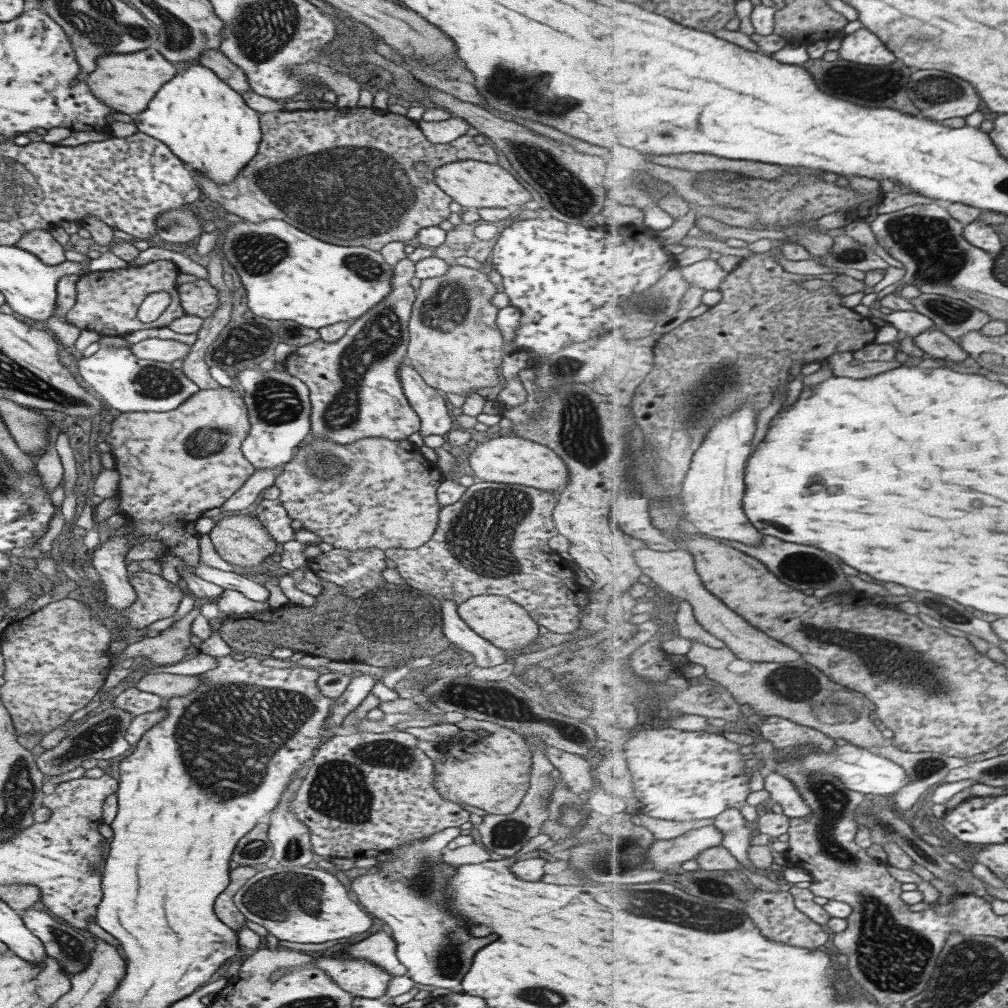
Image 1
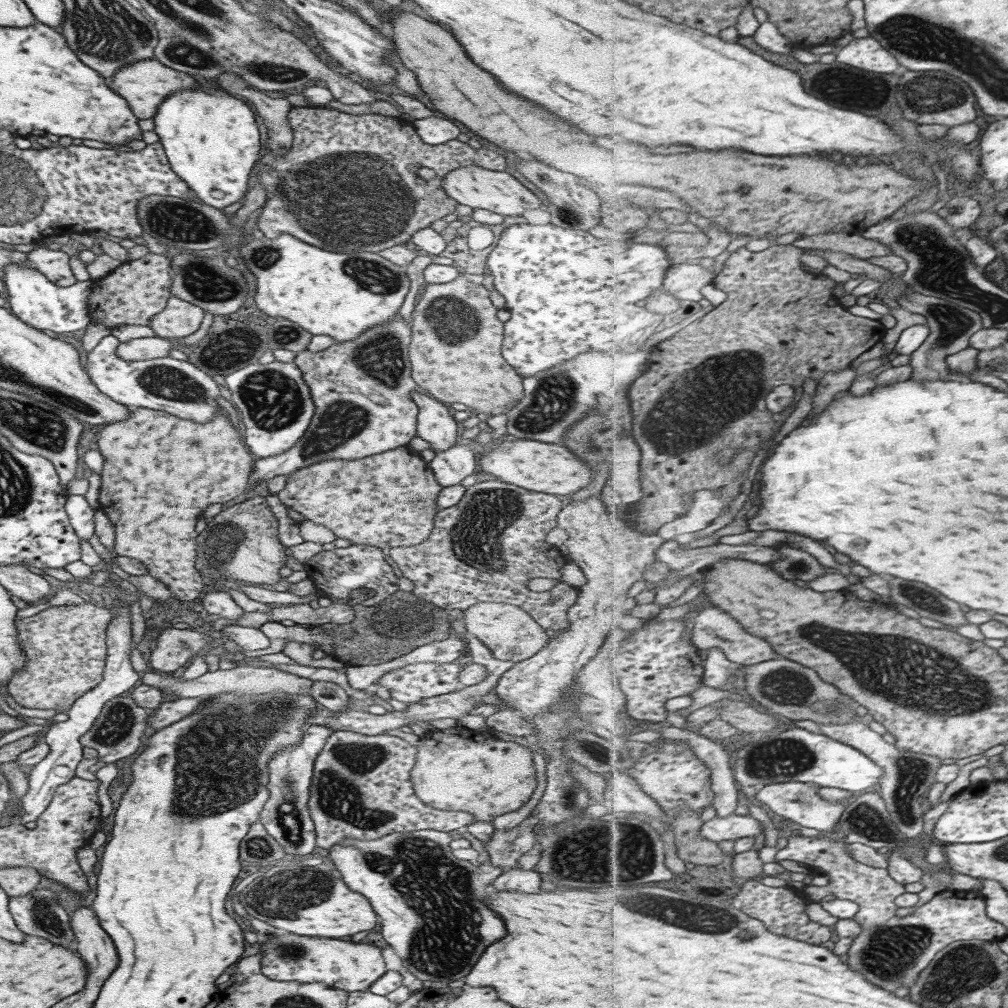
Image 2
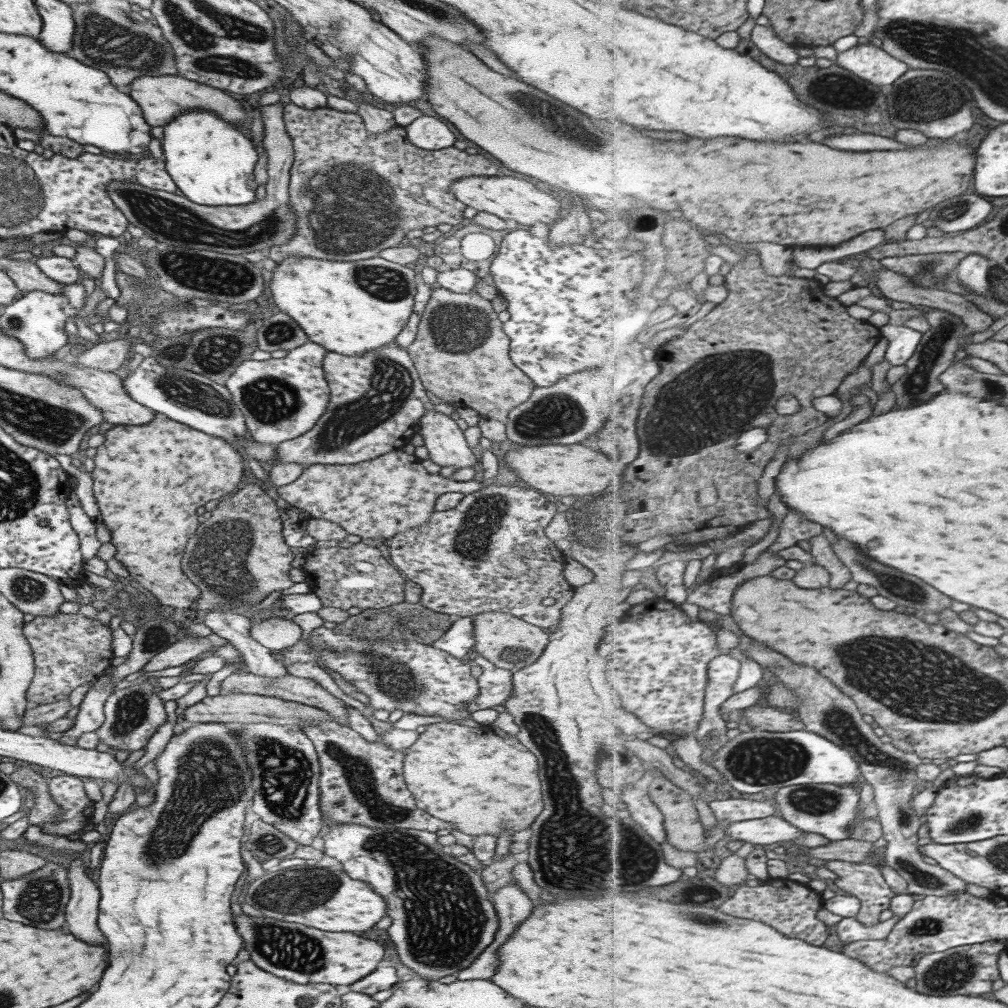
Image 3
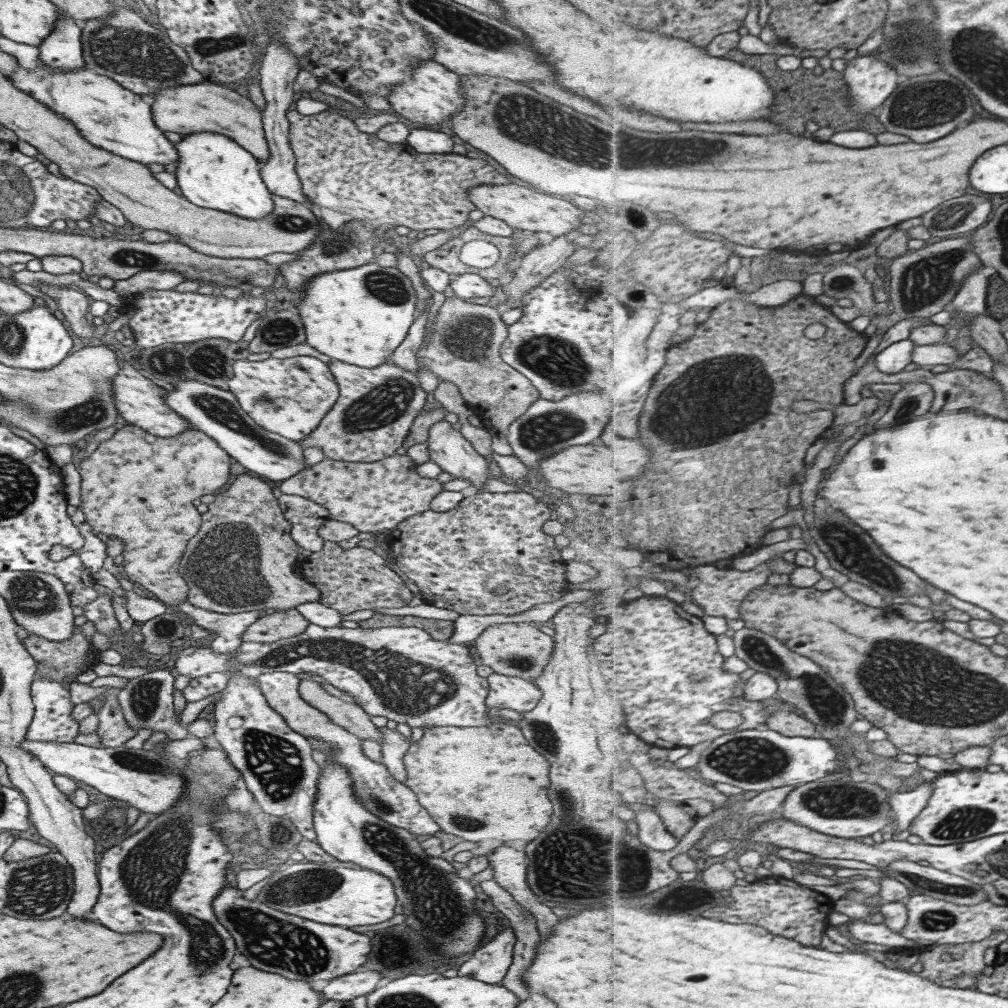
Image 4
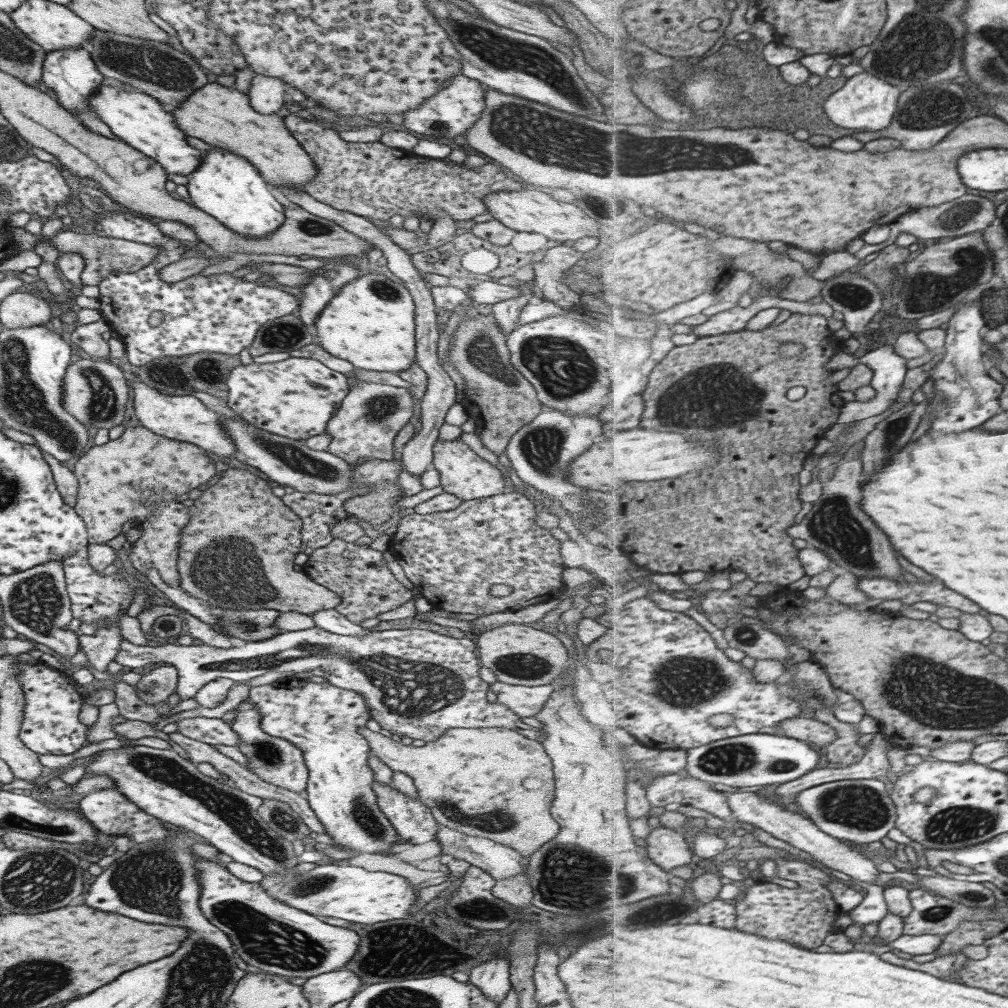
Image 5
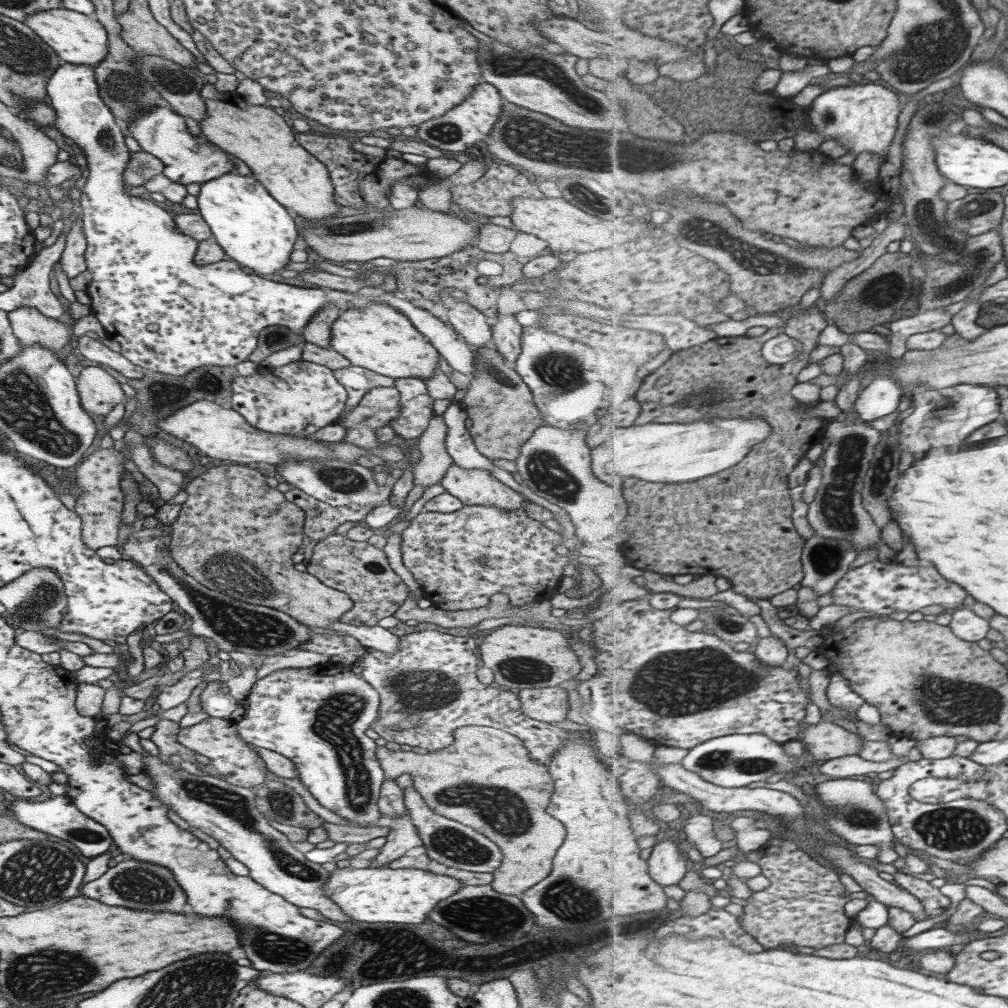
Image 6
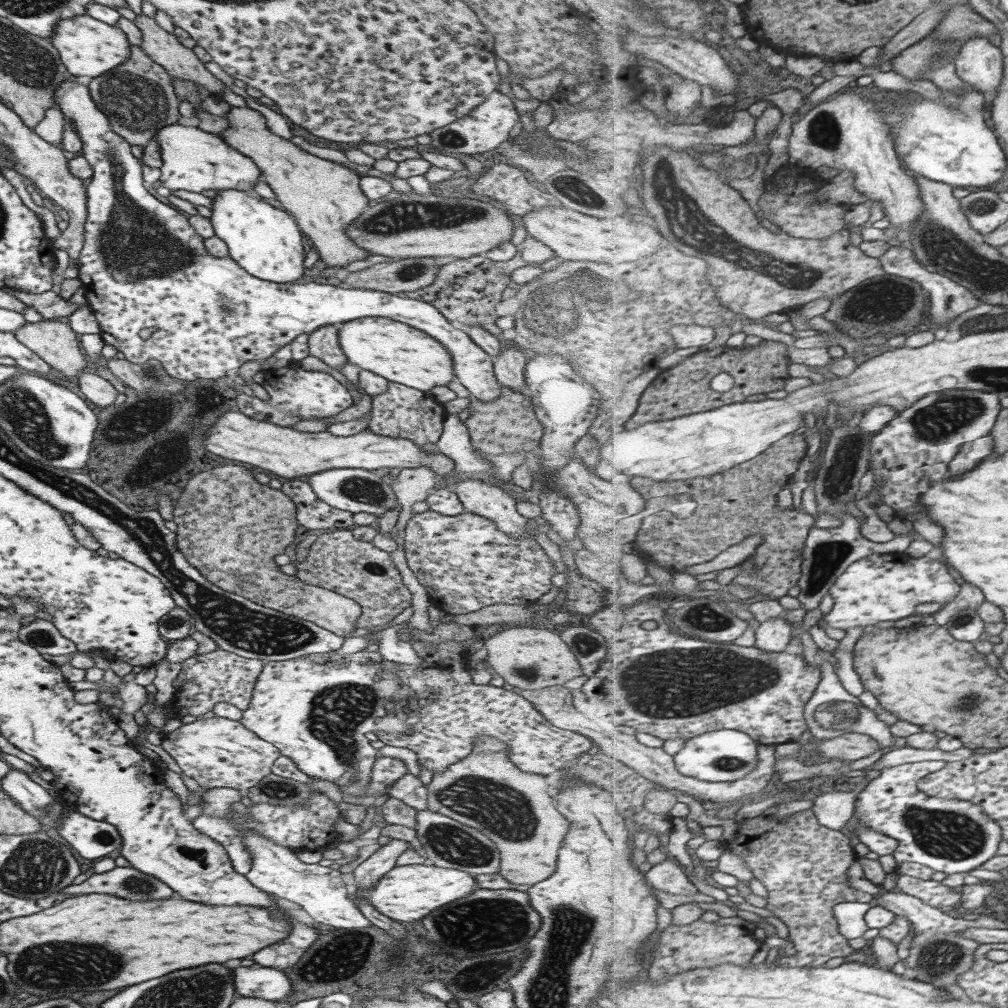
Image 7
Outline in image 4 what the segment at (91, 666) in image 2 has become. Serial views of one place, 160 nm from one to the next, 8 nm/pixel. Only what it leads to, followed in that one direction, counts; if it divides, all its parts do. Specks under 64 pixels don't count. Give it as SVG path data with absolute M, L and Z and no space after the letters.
M73 626L69 640L49 642L28 633L21 641L25 651L36 663L35 678L41 677L60 682L68 688L68 683L89 667L85 662L94 662L98 654L91 648L91 641L81 633L81 627Z

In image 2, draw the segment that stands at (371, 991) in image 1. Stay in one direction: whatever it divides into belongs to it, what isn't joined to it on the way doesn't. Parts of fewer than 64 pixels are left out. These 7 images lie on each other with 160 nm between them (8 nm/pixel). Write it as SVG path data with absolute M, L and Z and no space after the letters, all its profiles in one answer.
M277 930L273 935L260 938L256 945L256 952L261 955L260 971L265 978L274 981L300 983L318 982L323 985L336 987L347 992L367 991L370 984L381 976L386 970L379 947L367 946L367 944L351 944L341 942L339 938L317 938L313 936L301 936L291 934L283 930Z

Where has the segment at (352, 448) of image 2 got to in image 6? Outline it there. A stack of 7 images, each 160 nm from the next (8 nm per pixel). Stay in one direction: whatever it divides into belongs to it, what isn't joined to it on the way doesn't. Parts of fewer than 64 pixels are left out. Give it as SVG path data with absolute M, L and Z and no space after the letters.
M374 387L368 390L339 423L345 429L342 442L364 450L377 448L380 443L375 430L383 428L400 413L399 393L394 387Z

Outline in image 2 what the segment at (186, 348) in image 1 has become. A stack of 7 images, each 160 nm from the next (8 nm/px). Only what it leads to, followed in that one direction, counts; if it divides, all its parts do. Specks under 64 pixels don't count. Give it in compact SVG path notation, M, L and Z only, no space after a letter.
M152 335L151 337L130 339L123 343L119 342L115 354L117 358L126 361L142 361L165 357L172 347L169 340Z

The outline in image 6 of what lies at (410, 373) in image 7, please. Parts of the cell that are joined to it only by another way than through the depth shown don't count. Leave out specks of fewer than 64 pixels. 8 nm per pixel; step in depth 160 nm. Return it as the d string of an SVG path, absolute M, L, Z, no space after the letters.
M369 301L362 307L340 311L330 326L328 346L349 360L353 366L372 370L387 378L417 378L425 382L437 367L438 352L411 321L388 304Z

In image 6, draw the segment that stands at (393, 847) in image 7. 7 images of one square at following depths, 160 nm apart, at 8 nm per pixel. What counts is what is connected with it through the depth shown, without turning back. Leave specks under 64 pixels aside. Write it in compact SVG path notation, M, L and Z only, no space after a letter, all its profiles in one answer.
M408 813L392 818L388 826L388 833L384 838L385 844L379 848L377 856L369 861L373 868L383 867L388 862L404 856L404 853L410 848L422 844Z

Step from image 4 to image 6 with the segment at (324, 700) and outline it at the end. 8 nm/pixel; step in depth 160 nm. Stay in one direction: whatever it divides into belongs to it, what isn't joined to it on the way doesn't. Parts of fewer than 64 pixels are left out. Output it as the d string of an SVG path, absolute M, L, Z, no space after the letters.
M463 726L455 729L452 735L452 744L435 752L417 753L401 749L391 751L383 746L376 747L375 756L383 778L395 779L402 774L409 774L412 787L433 814L468 826L494 842L500 848L502 863L492 872L490 887L499 894L520 897L525 890L549 874L551 859L565 836L561 822L545 814L549 796L554 789L553 779L547 772L547 765L531 762L528 750L524 748L521 740L504 730L485 726Z

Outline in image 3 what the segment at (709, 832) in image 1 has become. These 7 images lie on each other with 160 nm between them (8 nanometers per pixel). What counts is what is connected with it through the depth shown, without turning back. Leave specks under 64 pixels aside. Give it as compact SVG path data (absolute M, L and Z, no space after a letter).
M773 812L763 813L759 819L733 821L726 826L726 834L731 839L750 842L755 846L794 842L805 848L815 848L819 845L828 846L831 842L825 835L805 832Z

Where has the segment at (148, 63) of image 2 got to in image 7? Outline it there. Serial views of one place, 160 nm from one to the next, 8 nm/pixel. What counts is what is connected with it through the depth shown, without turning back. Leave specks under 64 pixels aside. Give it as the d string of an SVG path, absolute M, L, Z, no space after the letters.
M231 106L224 117L227 121L227 130L221 132L218 135L219 138L223 139L225 145L233 148L239 154L244 154L261 171L261 180L271 188L275 194L274 198L277 199L281 208L294 218L300 233L303 233L313 243L321 267L344 268L350 262L363 260L369 255L367 251L353 245L353 240L345 235L345 227L367 208L368 198L359 188L360 176L357 173L350 172L338 164L329 162L329 160L321 160L313 154L304 152L292 144L290 140L283 140L281 136L275 136L265 126L263 116L251 108L233 108Z

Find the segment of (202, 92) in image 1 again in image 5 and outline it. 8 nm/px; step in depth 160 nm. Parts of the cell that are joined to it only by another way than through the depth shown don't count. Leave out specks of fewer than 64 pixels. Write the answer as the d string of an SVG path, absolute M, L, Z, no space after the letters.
M213 147L213 150L205 150L202 155L201 166L197 166L197 170L193 170L193 174L186 176L188 181L186 189L192 205L212 216L226 226L227 230L231 230L233 234L237 234L241 238L261 240L261 238L267 238L273 232L277 232L277 227L283 224L284 207L275 201L271 192L267 190L267 183L257 174L255 168L245 158L237 156L238 154L216 147Z

